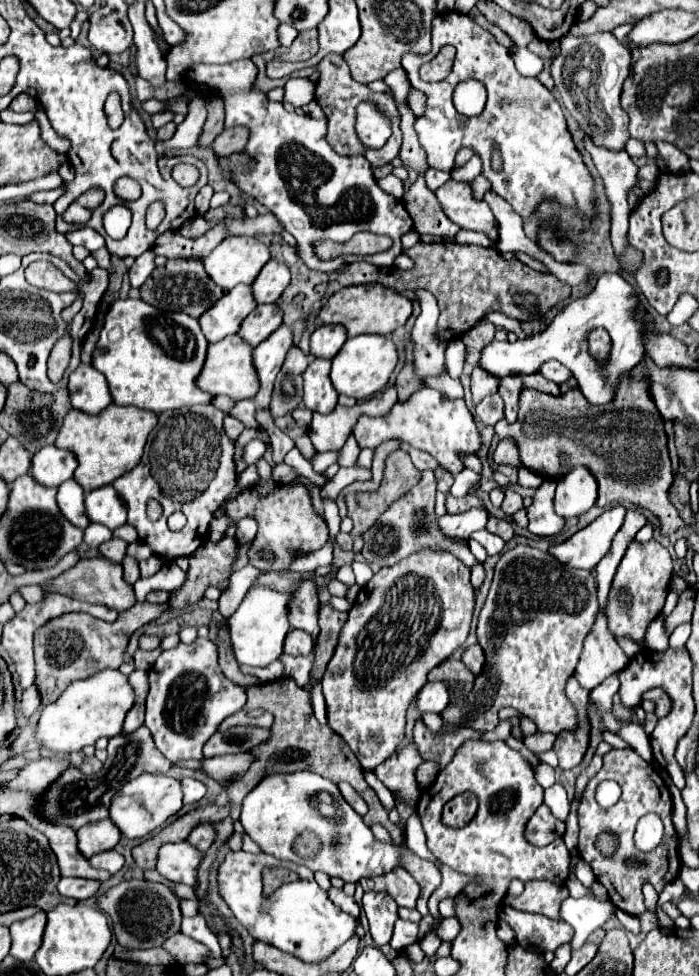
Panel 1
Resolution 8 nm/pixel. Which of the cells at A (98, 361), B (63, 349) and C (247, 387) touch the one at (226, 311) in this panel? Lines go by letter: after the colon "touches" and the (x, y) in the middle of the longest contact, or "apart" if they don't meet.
A: touches (202, 331)
B: apart
C: touches (222, 339)

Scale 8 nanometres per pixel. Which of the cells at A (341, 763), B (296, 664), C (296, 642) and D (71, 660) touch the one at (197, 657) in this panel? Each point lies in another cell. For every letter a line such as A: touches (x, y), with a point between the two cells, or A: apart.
A: touches (246, 697)
B: apart
C: apart
D: apart

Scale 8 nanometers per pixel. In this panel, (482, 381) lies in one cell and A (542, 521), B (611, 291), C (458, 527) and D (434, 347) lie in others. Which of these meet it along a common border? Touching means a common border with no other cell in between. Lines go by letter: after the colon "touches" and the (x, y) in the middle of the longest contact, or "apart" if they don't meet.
A: apart
B: touches (487, 371)
C: apart
D: apart

